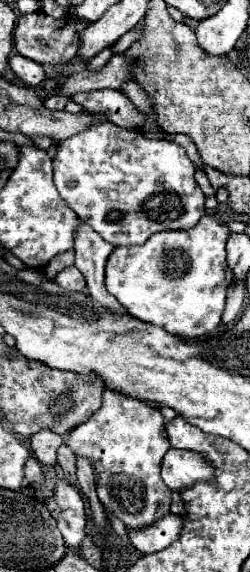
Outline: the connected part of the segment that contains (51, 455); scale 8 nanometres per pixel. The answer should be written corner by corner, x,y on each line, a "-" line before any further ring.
42,429
36,435
30,437
30,445
34,455
38,457
38,461
42,465
54,465
56,463
56,449
64,443
62,435
50,431
50,429

